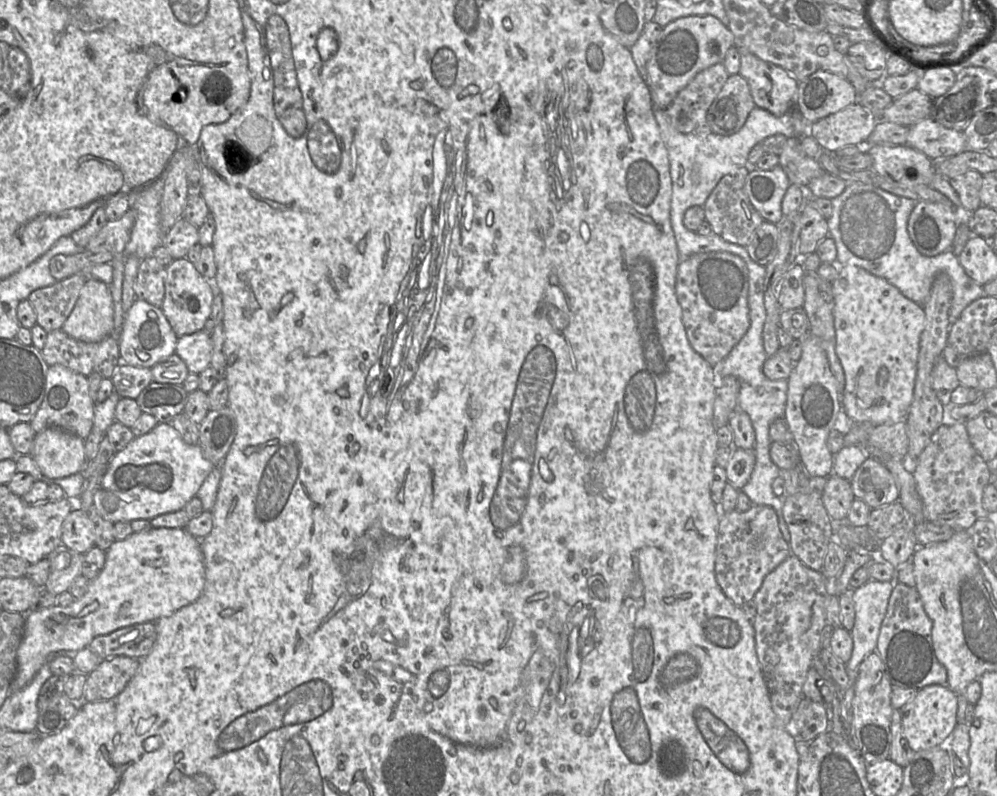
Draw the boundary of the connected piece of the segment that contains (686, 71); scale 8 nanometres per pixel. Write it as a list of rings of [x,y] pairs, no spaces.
[[[689,15],[671,21],[663,27],[657,39],[652,42],[646,63],[646,84],[649,87],[655,108],[666,109],[677,93],[683,89],[700,71],[722,62],[730,47],[734,45],[734,35],[730,29],[713,15]]]

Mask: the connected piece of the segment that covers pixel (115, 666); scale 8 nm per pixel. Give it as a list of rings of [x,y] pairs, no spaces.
[[[127,656],[104,659],[90,674],[83,703],[109,700],[120,694],[138,671],[140,660]]]

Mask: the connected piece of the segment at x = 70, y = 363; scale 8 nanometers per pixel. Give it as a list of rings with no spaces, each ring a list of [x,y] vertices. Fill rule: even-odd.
[[[58,329],[47,334],[41,352],[49,366],[59,364],[84,376],[98,373],[103,378],[111,378],[122,363],[115,335],[88,343]]]

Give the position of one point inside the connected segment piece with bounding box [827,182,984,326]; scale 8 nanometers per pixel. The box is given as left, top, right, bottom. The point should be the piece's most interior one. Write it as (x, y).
(869, 225)

